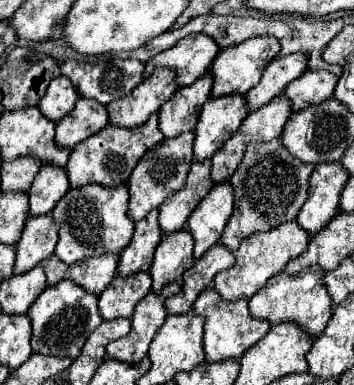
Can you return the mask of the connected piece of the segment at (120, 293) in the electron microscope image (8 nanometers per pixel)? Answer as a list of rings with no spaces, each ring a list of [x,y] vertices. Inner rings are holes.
[[[137,272],[127,278],[115,276],[115,280],[99,296],[99,312],[103,320],[131,318],[137,302],[149,290],[151,290],[149,272]]]

